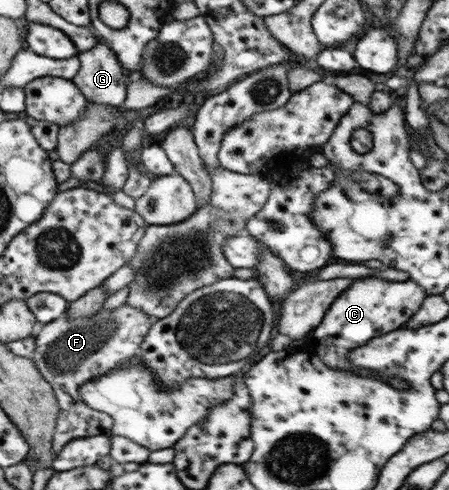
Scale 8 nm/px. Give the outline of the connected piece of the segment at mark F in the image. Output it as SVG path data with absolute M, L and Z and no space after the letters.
M124 303L117 309L103 307L89 317L70 317L64 314L44 324L43 329L36 335L36 351L32 360L52 384L60 406L56 433L52 440L55 457L65 444L73 439L111 432L114 419L90 408L81 400L79 388L89 380L105 375L110 369L137 355L141 342L155 321L155 317Z

